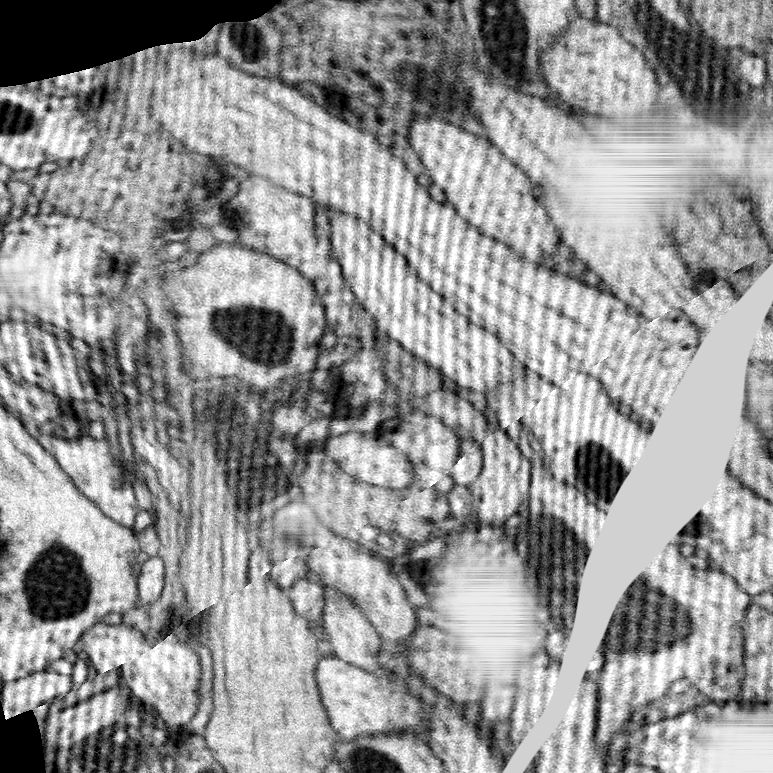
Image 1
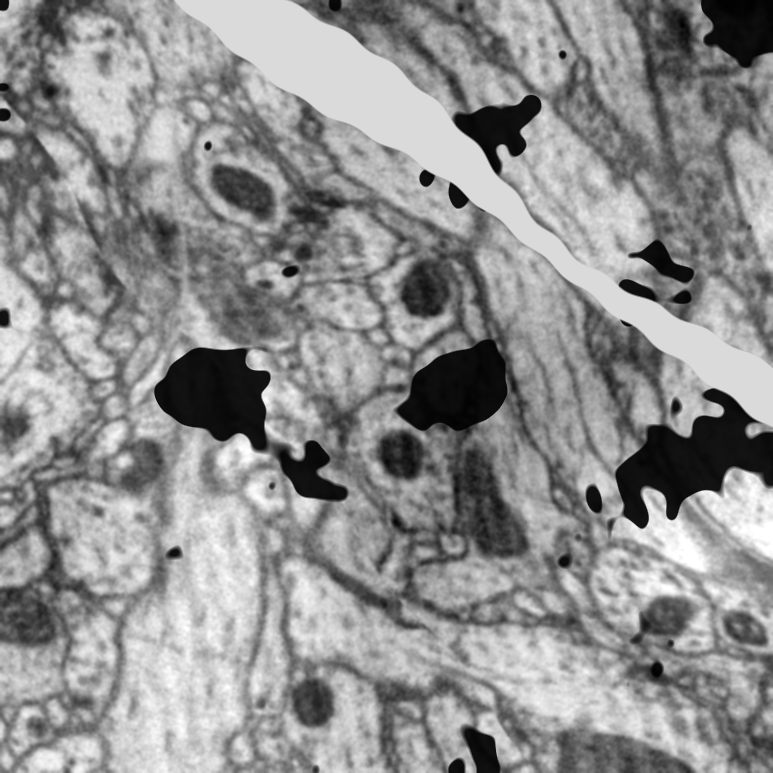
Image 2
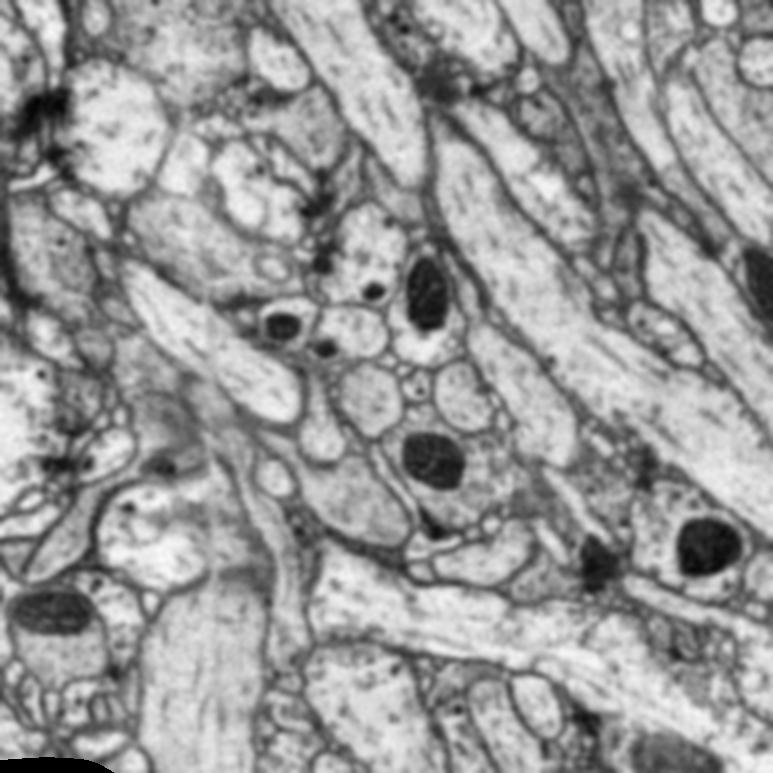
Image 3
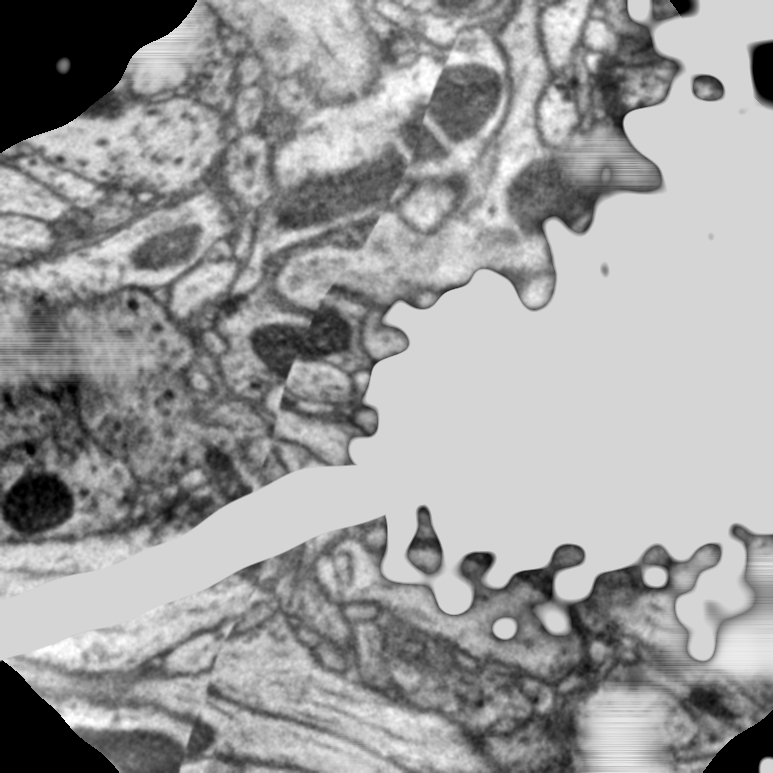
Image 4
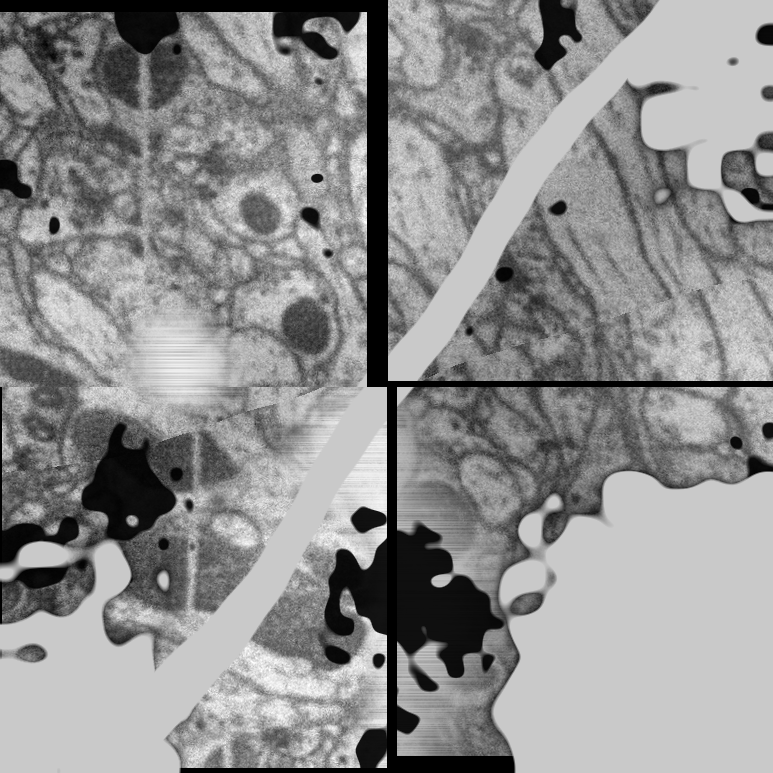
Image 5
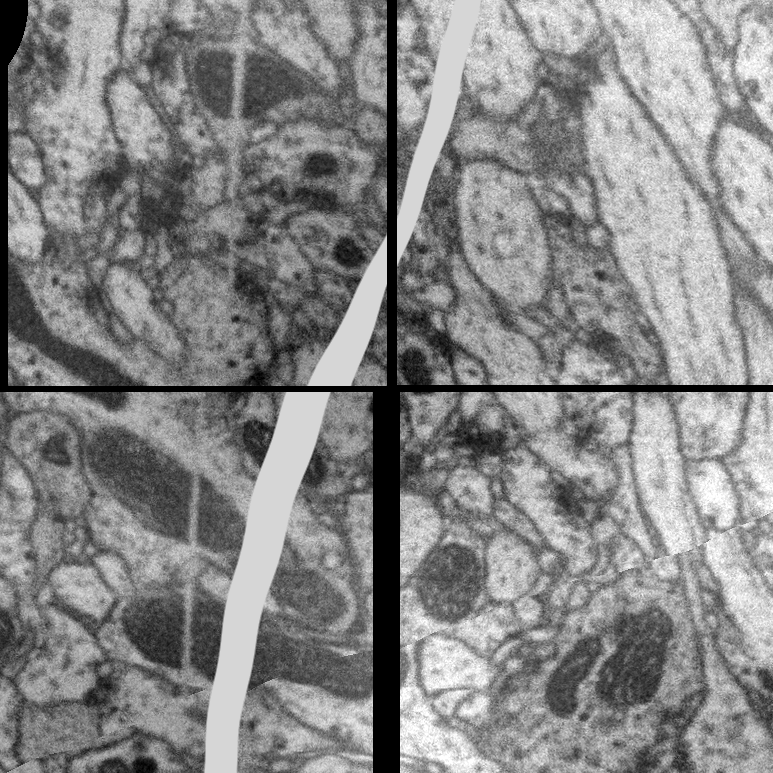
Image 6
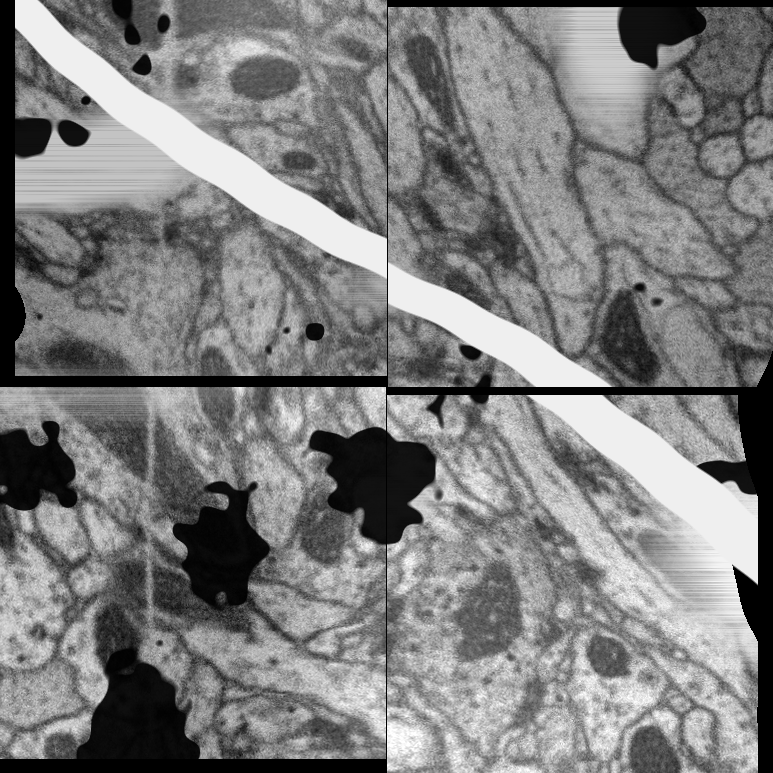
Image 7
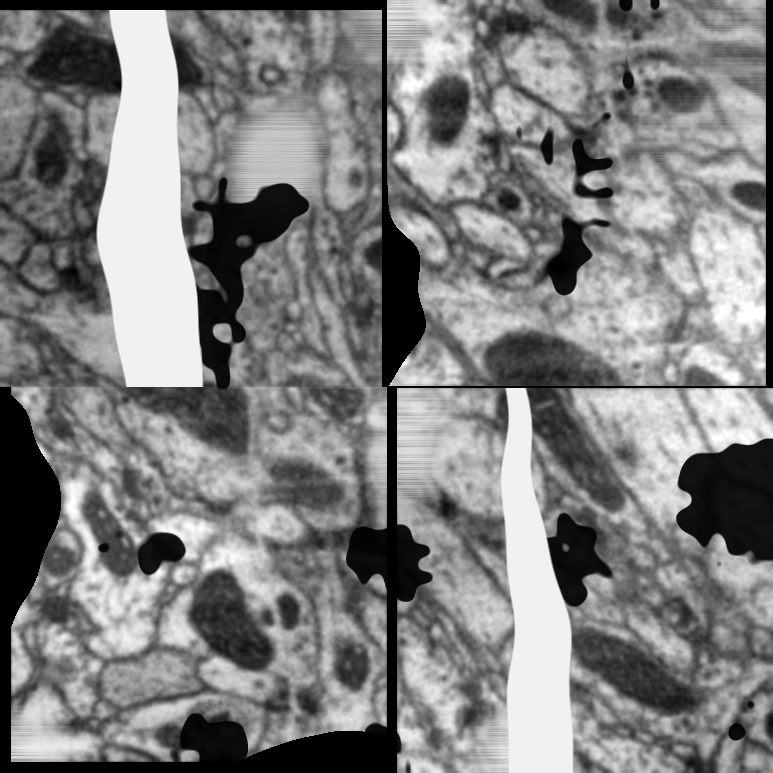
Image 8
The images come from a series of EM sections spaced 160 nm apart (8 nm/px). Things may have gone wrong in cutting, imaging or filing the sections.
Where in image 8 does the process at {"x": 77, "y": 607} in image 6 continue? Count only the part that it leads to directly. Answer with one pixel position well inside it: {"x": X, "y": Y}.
{"x": 185, "y": 536}

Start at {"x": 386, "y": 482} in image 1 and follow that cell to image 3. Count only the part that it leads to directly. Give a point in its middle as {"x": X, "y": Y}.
{"x": 345, "y": 335}

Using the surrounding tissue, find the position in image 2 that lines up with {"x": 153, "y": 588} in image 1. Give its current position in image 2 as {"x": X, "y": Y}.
{"x": 118, "y": 440}

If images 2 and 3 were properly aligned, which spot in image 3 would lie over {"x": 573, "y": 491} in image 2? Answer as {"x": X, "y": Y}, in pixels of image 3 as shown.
{"x": 617, "y": 440}

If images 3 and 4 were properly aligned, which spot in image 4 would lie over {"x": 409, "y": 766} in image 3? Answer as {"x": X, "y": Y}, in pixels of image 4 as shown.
{"x": 96, "y": 139}

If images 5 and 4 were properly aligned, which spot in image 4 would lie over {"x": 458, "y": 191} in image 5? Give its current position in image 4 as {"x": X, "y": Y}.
{"x": 504, "y": 667}

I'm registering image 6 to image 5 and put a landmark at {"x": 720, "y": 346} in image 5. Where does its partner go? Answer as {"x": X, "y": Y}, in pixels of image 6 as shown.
{"x": 764, "y": 412}

